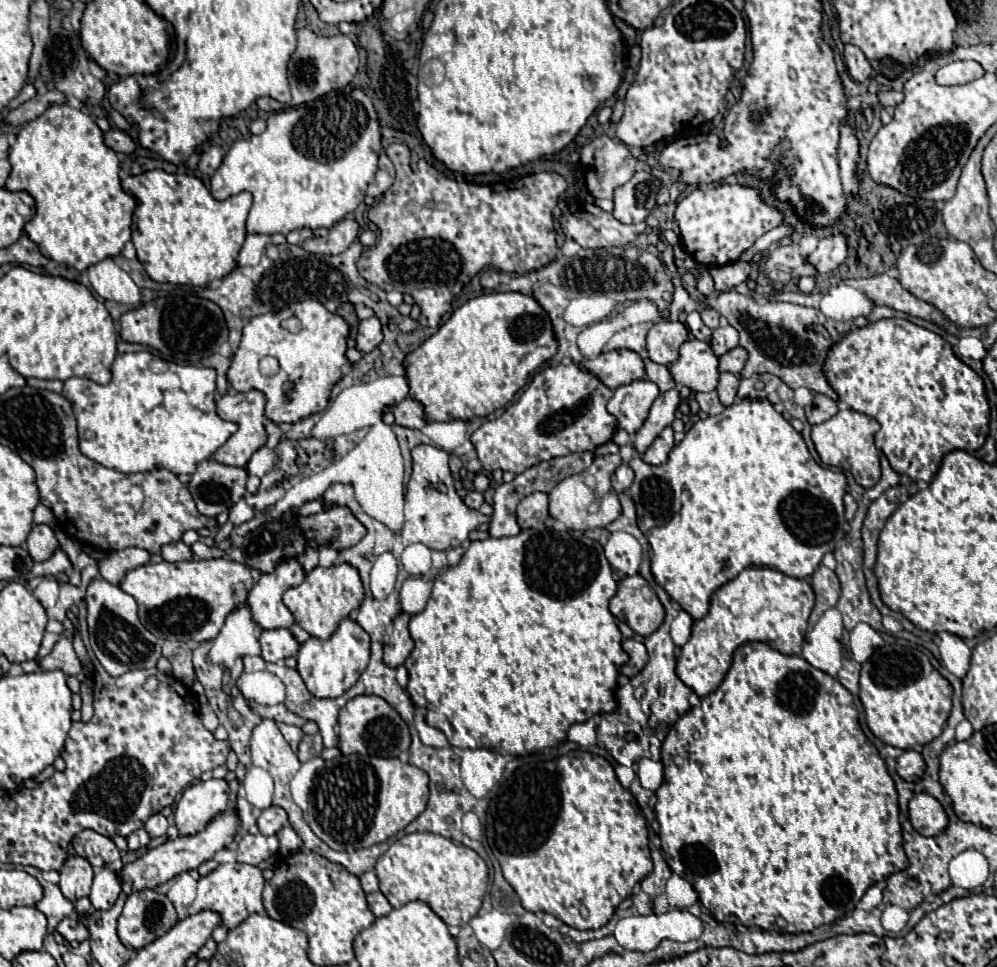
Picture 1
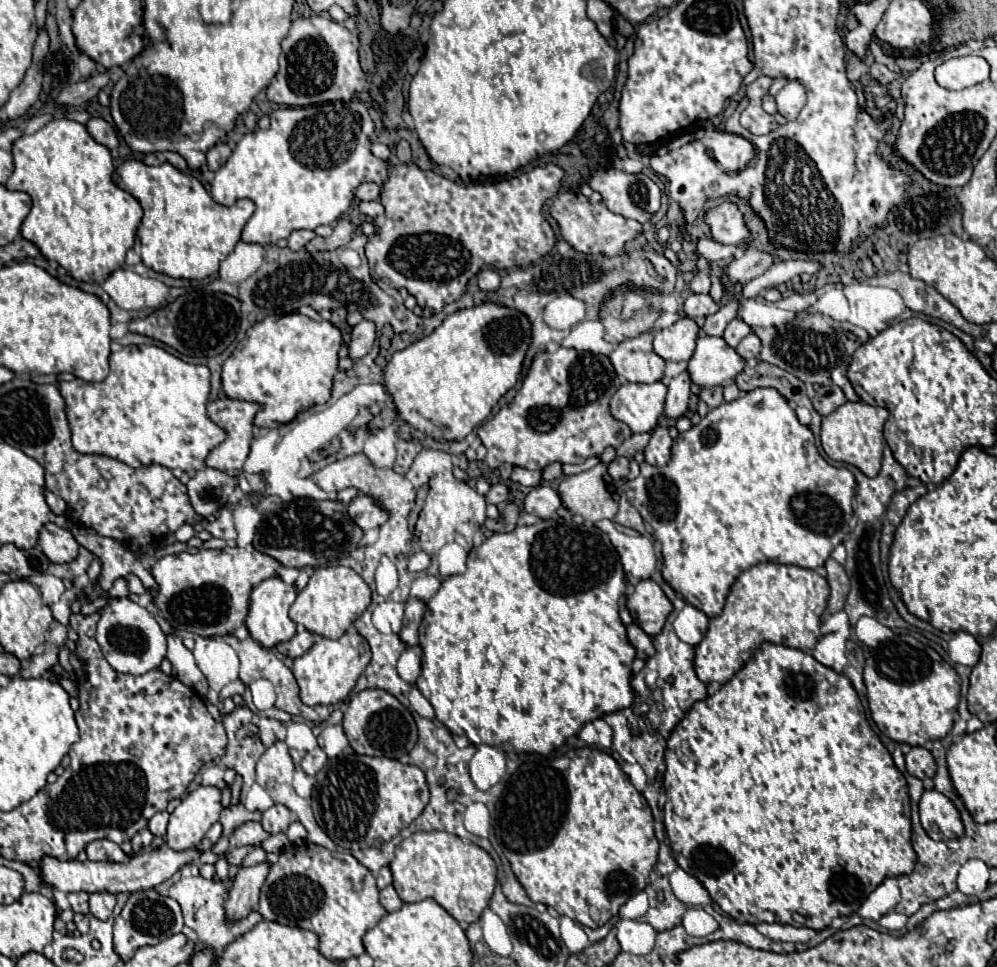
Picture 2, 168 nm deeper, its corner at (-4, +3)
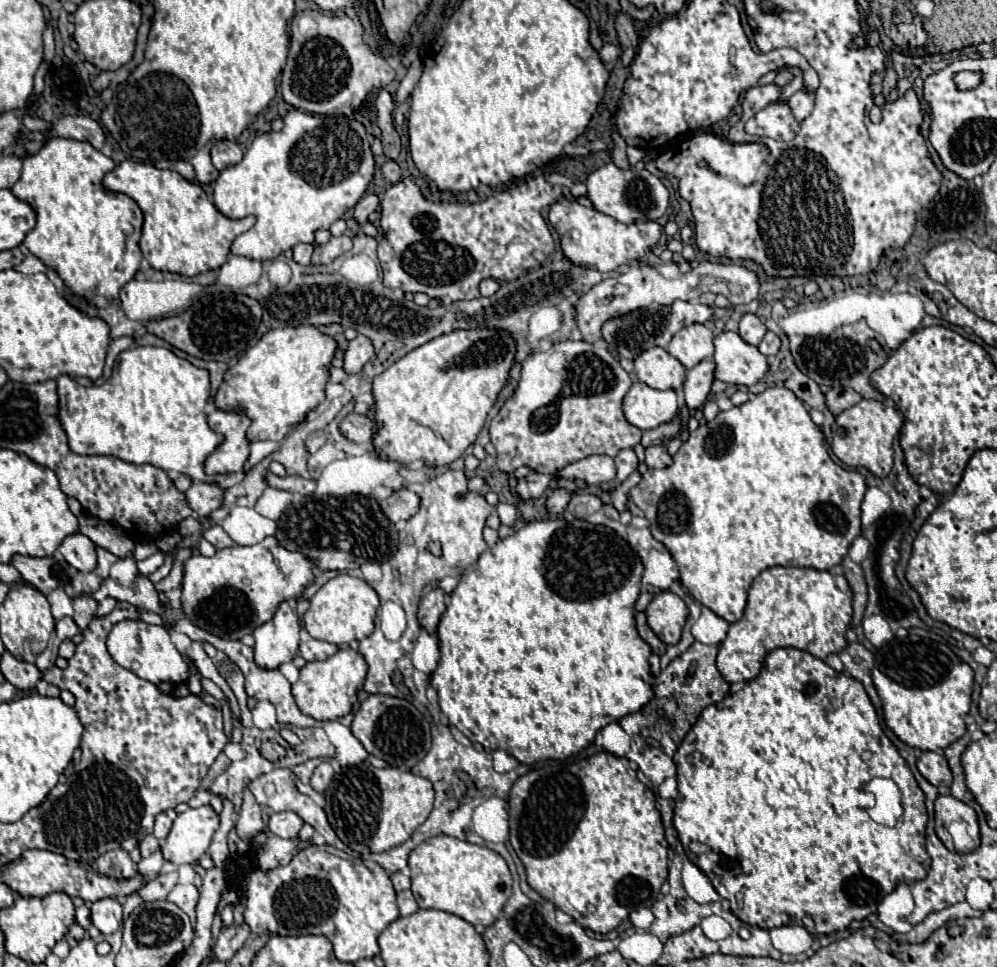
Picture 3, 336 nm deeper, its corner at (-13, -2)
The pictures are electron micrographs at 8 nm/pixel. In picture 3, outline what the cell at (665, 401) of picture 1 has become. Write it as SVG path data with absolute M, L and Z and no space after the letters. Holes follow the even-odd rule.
M706 358L698 366L688 370L686 382L684 382L684 400L690 410L700 408L706 402L714 382L714 370L716 370L716 364L712 358Z

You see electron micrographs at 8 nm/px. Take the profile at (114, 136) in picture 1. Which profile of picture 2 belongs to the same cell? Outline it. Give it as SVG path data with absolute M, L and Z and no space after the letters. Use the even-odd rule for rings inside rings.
M91 119L87 123L89 133L93 135L93 139L101 145L107 145L109 149L117 149L119 147L119 135L115 131L115 127L111 123L107 123L105 119Z

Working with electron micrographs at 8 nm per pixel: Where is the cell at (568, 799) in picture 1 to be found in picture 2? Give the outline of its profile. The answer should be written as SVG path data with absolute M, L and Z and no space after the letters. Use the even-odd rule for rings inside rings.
M593 747L573 749L555 759L539 759L539 761L527 761L527 763L519 765L519 769L507 781L501 799L497 801L493 829L495 829L495 837L497 837L497 843L501 845L503 855L509 859L511 869L515 873L515 877L519 879L519 883L523 885L523 889L527 891L529 899L533 903L543 903L547 907L553 907L559 915L565 915L591 929L597 929L597 927L605 925L611 917L615 917L619 913L619 907L633 895L633 889L635 889L635 893L643 891L649 883L649 875L651 875L653 867L657 865L659 843L653 833L653 817L651 817L651 809L649 809L645 797L631 785L629 777L623 773L619 763L609 753L605 753L601 749L593 749Z

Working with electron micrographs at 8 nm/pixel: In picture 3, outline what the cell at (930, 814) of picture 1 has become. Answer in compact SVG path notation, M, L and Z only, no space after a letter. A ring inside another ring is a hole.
M938 796L936 798L936 804L934 804L934 810L936 810L936 832L940 836L940 840L944 842L944 846L948 850L952 850L952 836L948 832L948 824L954 822L954 820L964 820L968 822L970 826L970 836L974 842L980 842L980 830L978 830L978 818L976 818L976 812L974 808L970 808L968 804L960 802L958 798L954 796Z

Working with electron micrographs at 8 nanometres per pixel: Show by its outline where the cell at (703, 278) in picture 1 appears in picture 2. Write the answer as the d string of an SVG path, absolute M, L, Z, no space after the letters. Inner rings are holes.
M691 293L687 299L685 299L685 305L683 305L683 311L687 313L687 317L695 319L695 317L707 317L707 315L713 315L721 309L721 305L717 301L713 301L713 297L709 293Z

